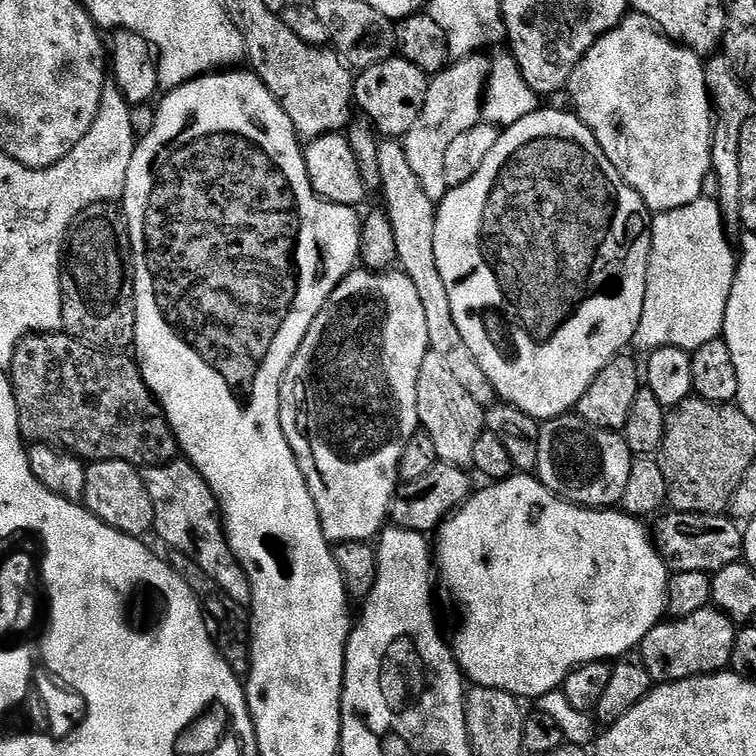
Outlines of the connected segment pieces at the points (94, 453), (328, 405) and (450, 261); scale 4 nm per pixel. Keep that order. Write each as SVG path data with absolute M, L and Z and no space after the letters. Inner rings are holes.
M37 332L34 336L27 336L18 347L10 365L10 379L12 382L12 393L16 399L18 406L18 422L20 423L20 434L25 441L32 444L51 444L57 450L72 453L73 456L79 456L85 462L95 462L98 460L117 460L118 462L126 462L133 464L135 468L141 470L146 468L154 468L158 464L170 464L177 459L178 445L176 435L172 433L172 428L168 424L168 420L164 416L163 410L156 402L156 397L152 395L152 391L146 386L146 382L140 373L140 365L131 355L113 354L108 350L98 348L90 348L87 344L83 344L81 340L75 340L73 336L59 332Z
M353 270L341 284L330 294L330 298L318 310L318 318L306 330L306 338L302 338L302 346L298 346L298 354L290 362L280 387L280 425L286 434L292 453L296 456L298 466L308 483L310 494L314 498L314 506L320 515L320 525L324 537L333 545L354 542L355 540L371 541L379 537L388 520L388 511L392 496L398 487L398 469L402 450L406 450L406 442L420 428L418 418L418 374L422 370L422 362L429 359L428 331L426 330L426 314L424 302L416 284L403 270Z
M543 108L531 112L526 118L503 129L498 142L494 142L494 150L486 154L486 162L478 166L478 174L474 174L474 178L470 178L466 183L456 188L448 188L443 193L444 201L439 201L434 226L434 262L438 266L442 286L450 298L450 314L454 314L454 326L459 327L458 334L467 335L468 330L465 326L467 314L474 312L486 314L484 324L496 329L491 336L492 342L482 340L479 344L478 358L482 362L495 362L495 364L482 367L480 372L487 376L493 390L500 395L497 397L503 403L512 404L518 410L533 416L538 422L571 413L582 398L582 394L586 394L590 382L594 382L596 375L631 345L635 331L638 330L639 319L642 318L643 302L646 298L648 254L652 240L650 220L640 195L633 188L617 183L613 173L605 167L601 157L591 147L583 148L576 140L563 140L562 137L556 136L556 128L579 129L581 127L579 116L571 111L555 112L552 108ZM503 340L510 345L508 350L498 350L496 343Z

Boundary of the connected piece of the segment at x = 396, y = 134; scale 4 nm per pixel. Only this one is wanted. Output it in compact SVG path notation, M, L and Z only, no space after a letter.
M399 54L359 69L354 80L354 104L364 111L363 119L384 138L402 138L418 122L428 93L429 73L418 70L414 62L406 62Z

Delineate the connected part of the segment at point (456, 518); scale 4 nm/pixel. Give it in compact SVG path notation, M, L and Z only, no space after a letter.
M513 474L506 477L499 482L492 482L487 485L489 488L473 491L472 495L440 525L438 529L438 537L440 536L440 545L437 543L434 548L435 555L438 557L438 576L446 587L452 591L452 596L456 599L456 604L460 607L460 612L464 615L464 621L460 624L460 633L456 636L456 644L454 640L454 655L456 662L460 666L461 672L473 685L482 688L497 688L498 690L506 690L510 695L517 698L525 698L524 696L533 696L533 698L539 698L551 692L557 691L563 685L564 679L570 675L570 673L576 669L580 664L589 664L595 660L603 660L605 662L615 661L617 658L624 658L629 655L631 650L639 649L642 641L646 638L646 634L650 634L650 630L656 624L661 623L662 617L666 612L666 605L668 603L668 577L670 575L669 568L664 564L663 558L658 553L653 537L643 528L641 521L637 517L625 514L620 510L597 510L594 508L581 508L579 504L570 504L567 500L562 500L560 497L555 496L544 483L538 479L535 475L529 474L529 476L519 476L519 474Z

